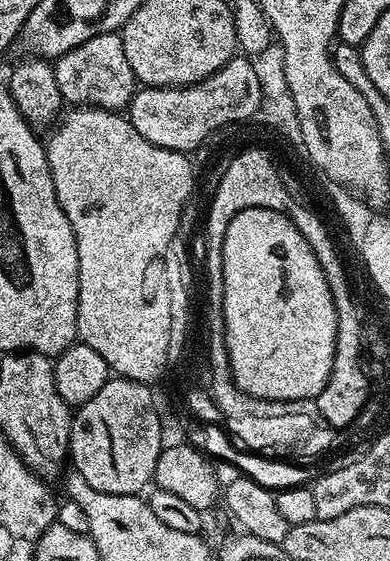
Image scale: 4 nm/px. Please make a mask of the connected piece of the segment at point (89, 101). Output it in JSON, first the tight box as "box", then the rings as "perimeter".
{"box":[53,33,136,111],"perimeter":[[[101,33],[53,62],[56,83],[63,102],[74,107],[97,107],[122,111],[136,90],[132,67],[124,56],[124,43],[118,33]]]}

